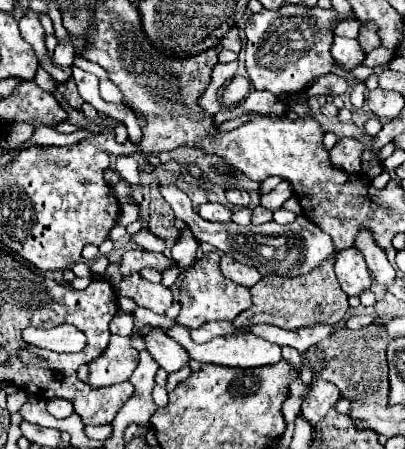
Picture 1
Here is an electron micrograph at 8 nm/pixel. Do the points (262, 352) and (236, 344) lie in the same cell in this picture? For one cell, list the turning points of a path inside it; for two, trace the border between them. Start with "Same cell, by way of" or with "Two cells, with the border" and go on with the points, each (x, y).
Same cell, by way of (249, 355)

